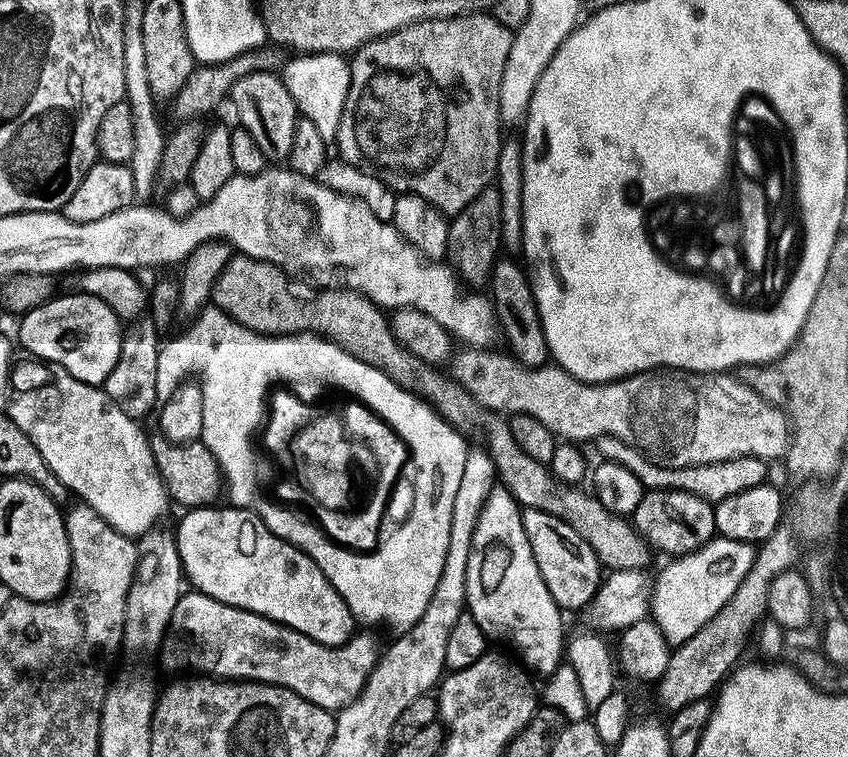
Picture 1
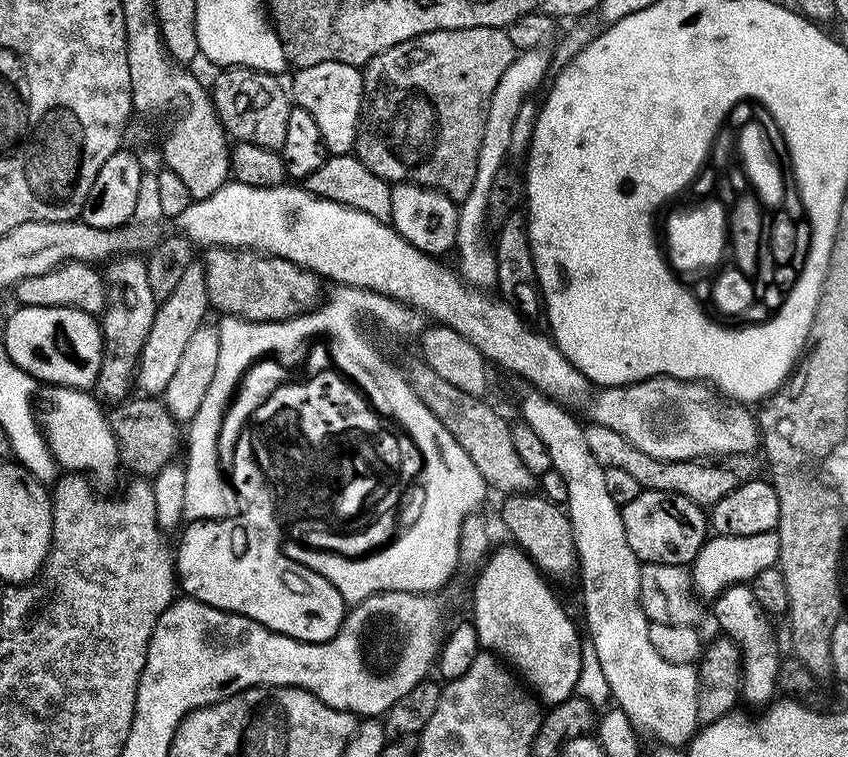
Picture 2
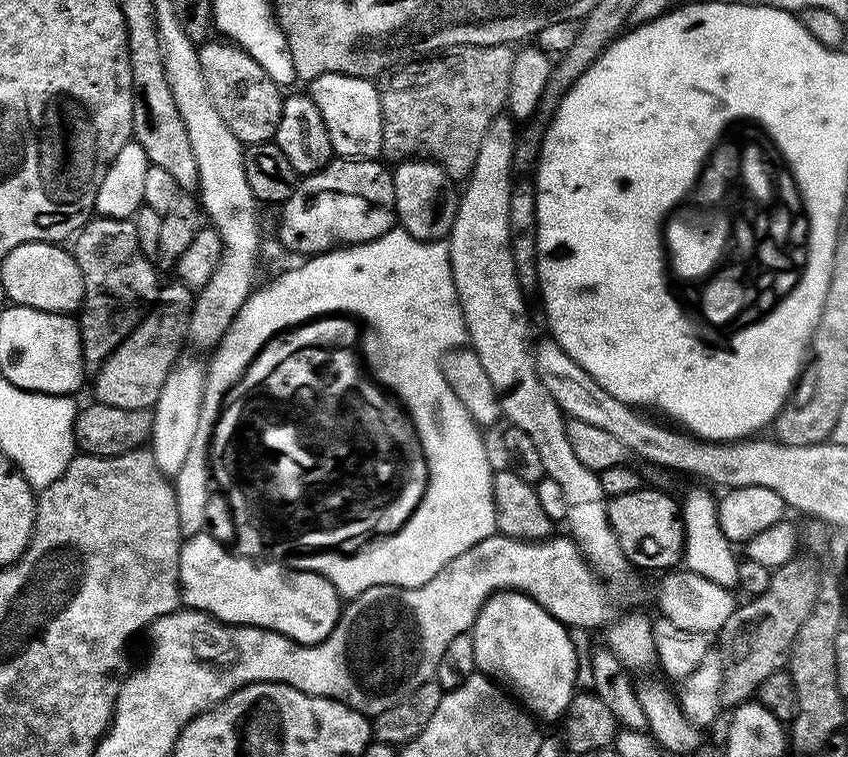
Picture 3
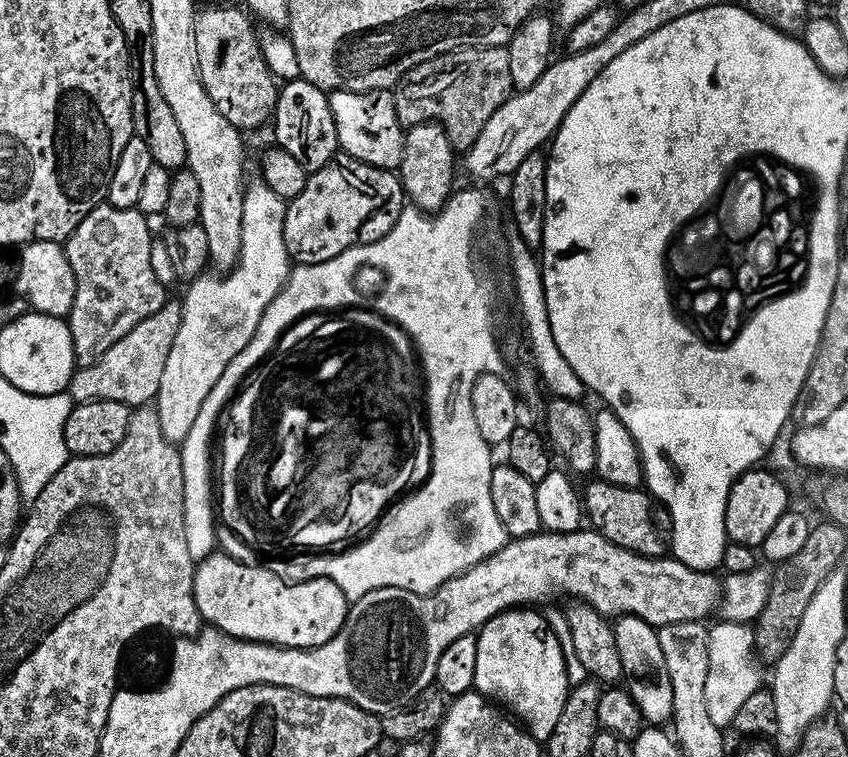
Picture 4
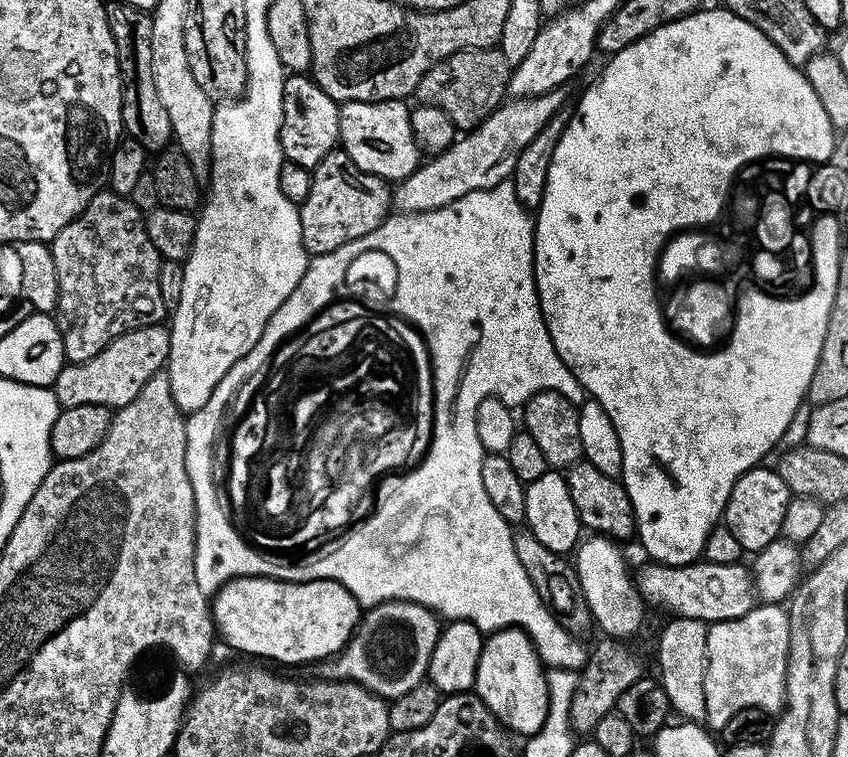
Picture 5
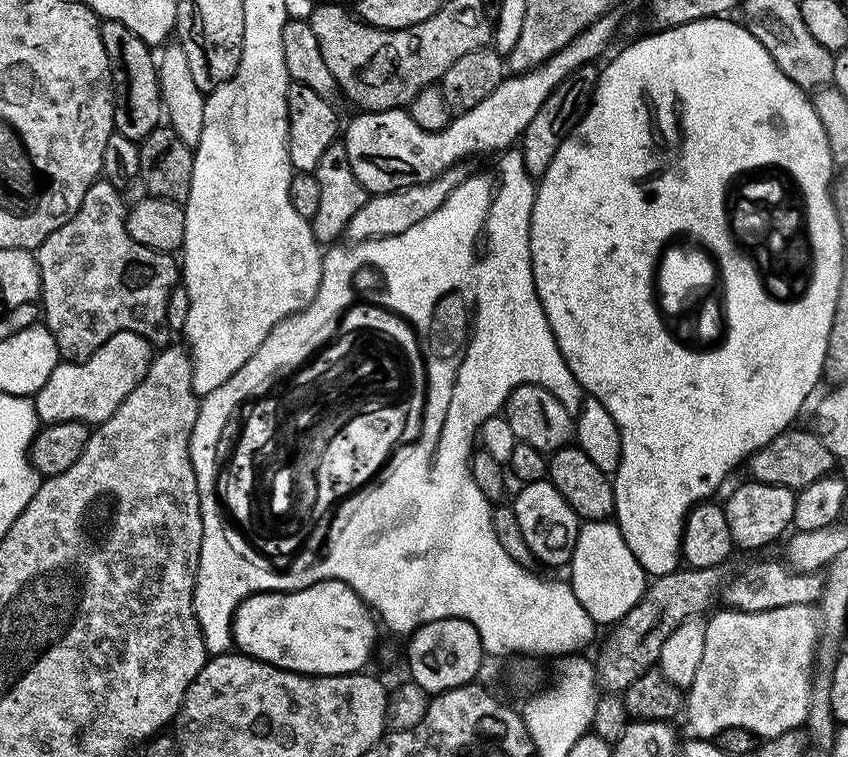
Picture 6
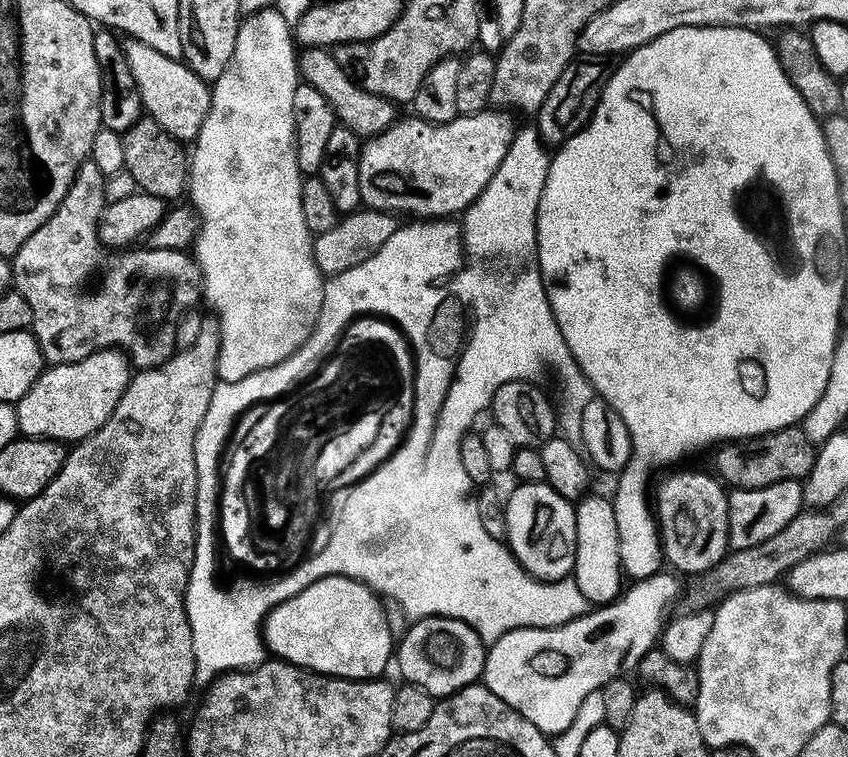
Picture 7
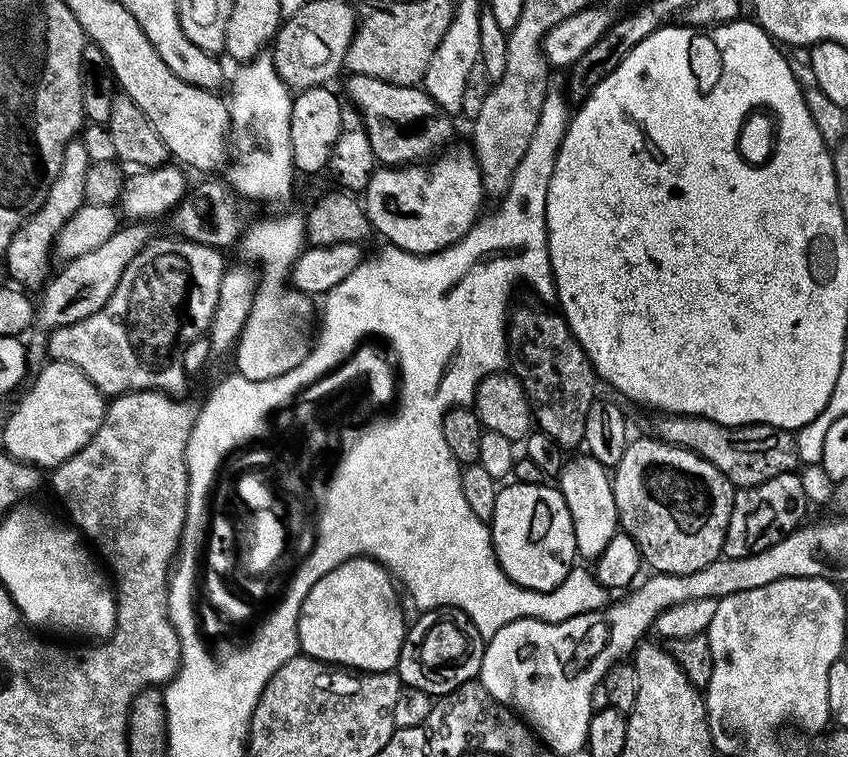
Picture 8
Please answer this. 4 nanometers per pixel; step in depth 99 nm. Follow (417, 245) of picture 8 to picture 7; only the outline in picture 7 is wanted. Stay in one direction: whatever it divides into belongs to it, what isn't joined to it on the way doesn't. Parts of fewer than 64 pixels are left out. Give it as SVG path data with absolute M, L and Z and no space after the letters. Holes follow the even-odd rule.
M485 110L483 112L476 112L472 116L455 116L453 120L445 124L432 124L429 120L419 118L411 118L412 120L397 119L385 132L379 132L377 136L363 141L360 150L360 161L358 162L361 201L367 207L377 208L380 212L399 214L401 217L403 217L402 215L408 216L404 218L452 218L457 214L464 213L480 197L482 190L486 190L486 186L490 182L490 178L494 178L498 166L502 166L502 158L506 158L506 154L510 150L512 138L516 135L518 128L517 125L512 125L512 120L508 116L511 115L504 110Z

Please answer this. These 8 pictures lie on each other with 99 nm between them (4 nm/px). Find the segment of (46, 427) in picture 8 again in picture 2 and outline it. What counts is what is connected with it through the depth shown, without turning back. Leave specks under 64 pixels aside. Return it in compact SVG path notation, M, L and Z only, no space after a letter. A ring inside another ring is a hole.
M193 262L186 266L186 274L178 282L174 294L166 298L156 309L154 326L150 326L150 334L146 338L146 346L142 346L140 365L136 367L135 387L143 395L153 398L159 397L170 386L170 378L182 359L190 338L194 338L194 330L198 330L205 323L204 315L210 312L206 278L203 263Z

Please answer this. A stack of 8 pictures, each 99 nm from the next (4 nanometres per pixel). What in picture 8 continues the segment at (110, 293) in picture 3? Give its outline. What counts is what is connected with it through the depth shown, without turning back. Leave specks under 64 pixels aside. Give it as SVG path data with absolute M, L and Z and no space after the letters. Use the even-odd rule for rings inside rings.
M77 138L70 141L64 151L58 178L54 178L46 202L42 202L40 209L16 231L14 238L10 238L10 246L3 252L2 260L8 263L8 272L16 279L13 281L19 287L25 290L44 288L50 276L48 255L50 257L53 255L60 227L80 209L81 204L85 203L84 176L88 172L89 163L83 139ZM154 238L139 252L123 271L118 286L106 306L82 322L54 329L48 335L47 355L52 360L72 364L105 397L115 398L126 392L150 392L161 387L164 375L172 364L172 351L189 339L190 333L207 333L212 325L214 310L218 306L218 286L226 271L221 249L208 244L195 244L189 240Z

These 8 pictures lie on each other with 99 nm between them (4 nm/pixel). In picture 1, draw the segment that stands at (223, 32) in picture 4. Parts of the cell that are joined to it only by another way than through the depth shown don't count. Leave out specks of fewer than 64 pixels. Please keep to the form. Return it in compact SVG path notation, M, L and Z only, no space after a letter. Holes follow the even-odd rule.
M255 72L238 78L230 93L230 104L236 107L239 127L250 130L254 142L270 162L287 161L290 145L294 142L294 126L298 119L296 103L290 98L283 79L276 72Z

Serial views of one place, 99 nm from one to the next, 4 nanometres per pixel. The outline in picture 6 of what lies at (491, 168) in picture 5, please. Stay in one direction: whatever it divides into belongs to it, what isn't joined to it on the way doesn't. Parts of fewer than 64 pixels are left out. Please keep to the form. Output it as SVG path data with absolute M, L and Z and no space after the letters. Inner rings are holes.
M460 166L447 168L438 178L425 184L369 195L362 210L358 210L358 214L354 214L354 218L348 223L347 239L352 242L381 240L383 236L393 236L402 234L402 230L410 230L410 226L422 222L422 218L430 218L430 214L434 214L434 210L438 210L438 206L442 206L442 202L446 202L450 193L465 180L466 172L462 169Z

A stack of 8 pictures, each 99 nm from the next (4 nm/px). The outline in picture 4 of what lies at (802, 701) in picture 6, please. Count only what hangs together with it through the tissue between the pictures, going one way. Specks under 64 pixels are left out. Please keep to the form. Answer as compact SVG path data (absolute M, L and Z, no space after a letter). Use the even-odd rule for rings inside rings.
M732 621L717 622L708 629L708 657L710 666L706 674L706 719L724 730L731 725L738 706L762 687L760 680L761 657L758 655L755 631L748 624Z

